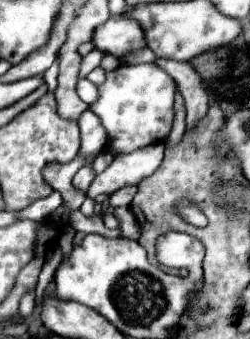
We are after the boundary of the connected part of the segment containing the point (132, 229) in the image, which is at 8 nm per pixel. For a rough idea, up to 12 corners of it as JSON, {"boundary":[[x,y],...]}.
{"boundary":[[116,207],[122,237],[136,241],[140,237],[134,213],[130,207]]}

